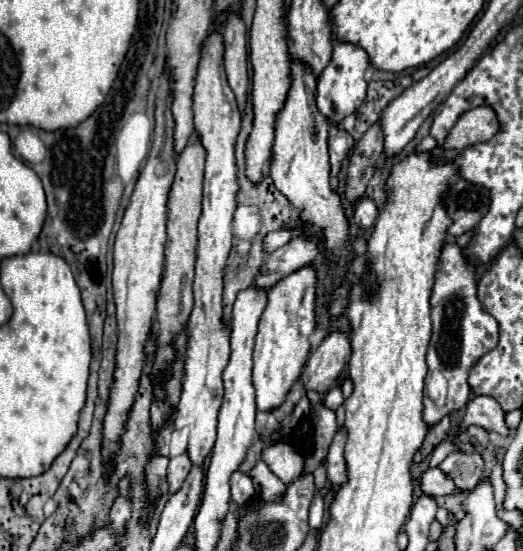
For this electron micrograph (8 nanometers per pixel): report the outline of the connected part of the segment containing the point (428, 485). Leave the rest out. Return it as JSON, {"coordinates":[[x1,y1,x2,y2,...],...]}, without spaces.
{"coordinates":[[429,468,429,470,423,472,423,476,421,476,421,490,425,494,433,494,433,496,457,494,455,482,447,474,443,474,439,468]]}

